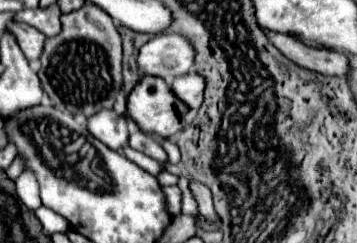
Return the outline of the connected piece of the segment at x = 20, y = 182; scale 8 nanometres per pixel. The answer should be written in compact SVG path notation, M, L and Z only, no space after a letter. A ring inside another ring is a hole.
M24 170L18 178L16 178L16 192L20 196L20 200L30 208L36 210L42 206L40 202L40 192L38 192L38 182L36 176L30 170Z

